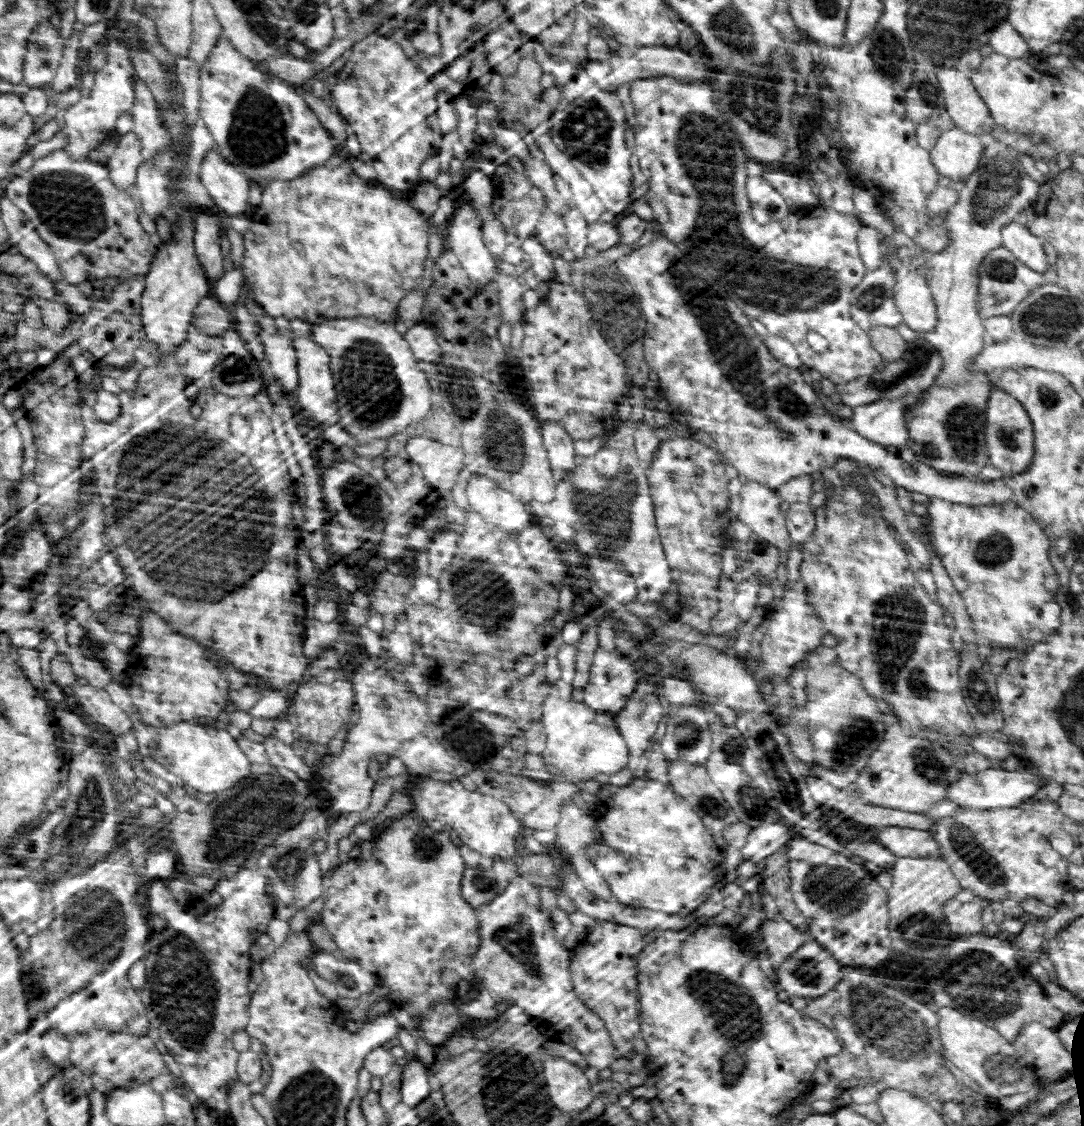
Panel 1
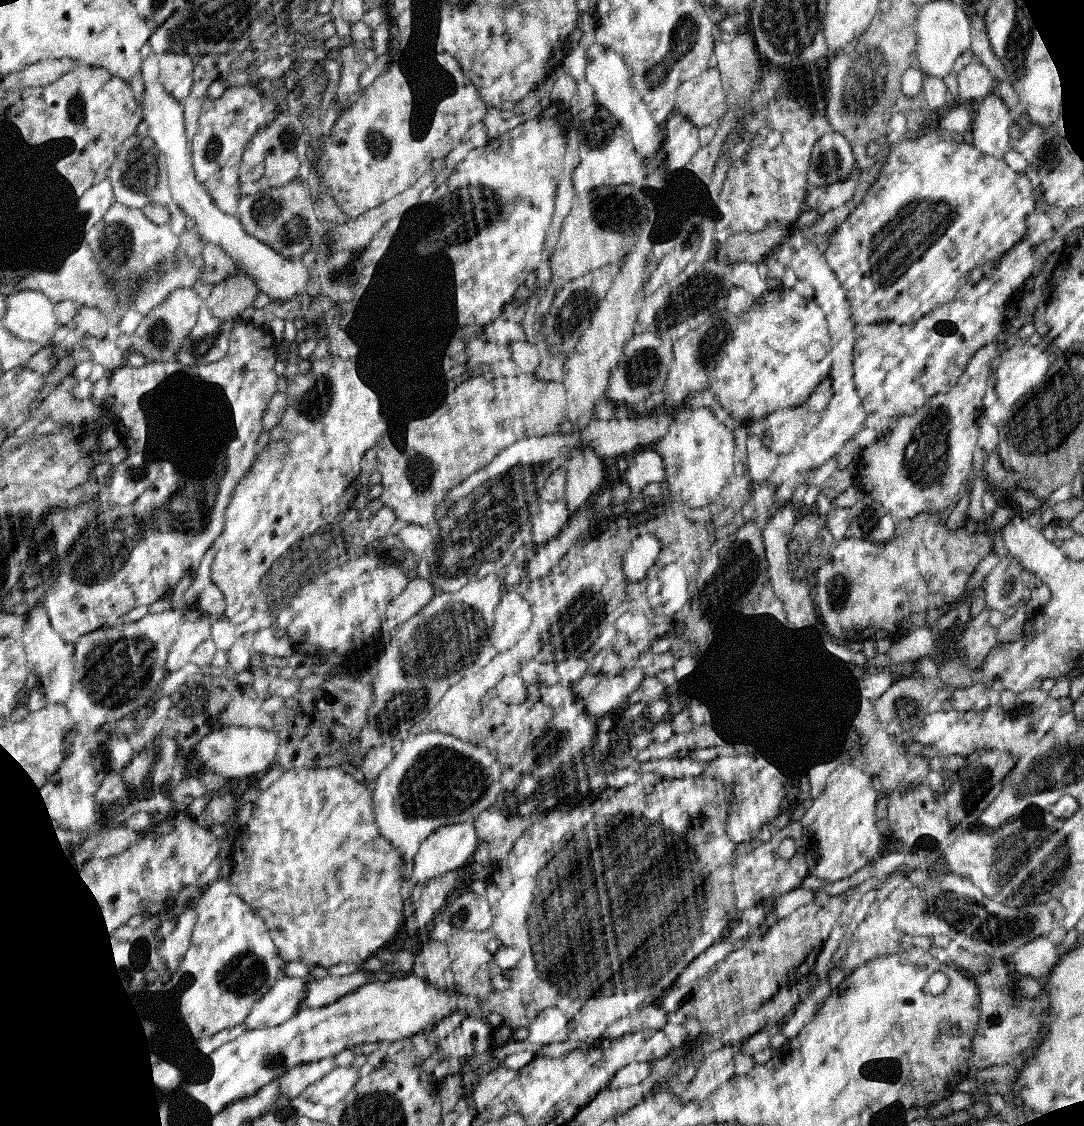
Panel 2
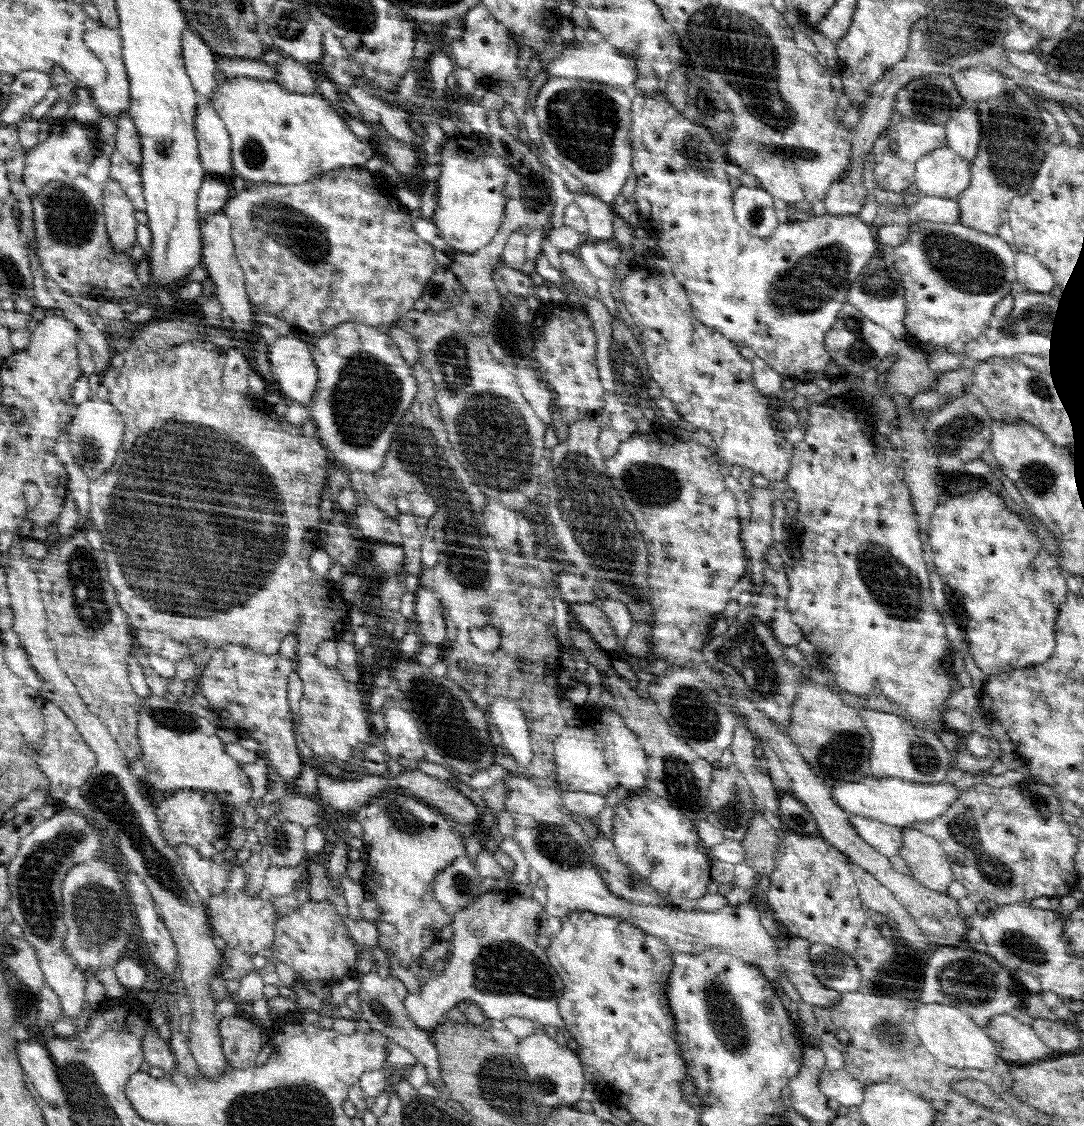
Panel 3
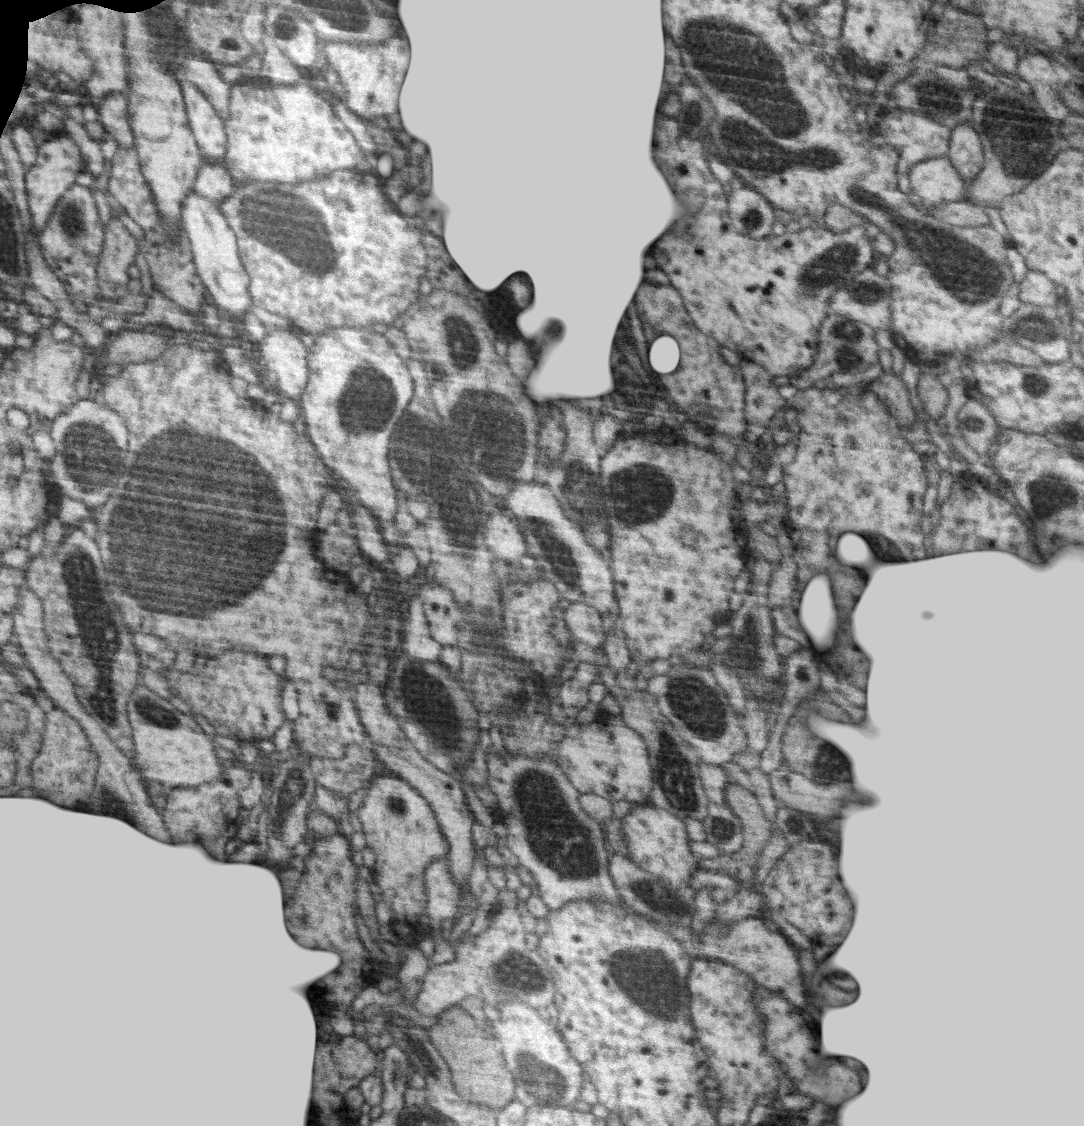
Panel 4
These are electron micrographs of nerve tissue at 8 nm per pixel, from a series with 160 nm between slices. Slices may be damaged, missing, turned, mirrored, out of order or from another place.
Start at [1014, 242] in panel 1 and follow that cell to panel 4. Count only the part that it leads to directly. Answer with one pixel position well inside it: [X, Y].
[1035, 289]

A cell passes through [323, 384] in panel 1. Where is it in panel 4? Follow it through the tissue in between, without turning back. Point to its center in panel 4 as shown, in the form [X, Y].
[283, 353]

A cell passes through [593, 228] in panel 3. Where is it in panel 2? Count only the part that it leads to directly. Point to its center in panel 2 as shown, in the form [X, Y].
[193, 633]

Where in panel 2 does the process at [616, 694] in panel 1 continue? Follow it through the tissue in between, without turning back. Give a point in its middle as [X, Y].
[648, 467]

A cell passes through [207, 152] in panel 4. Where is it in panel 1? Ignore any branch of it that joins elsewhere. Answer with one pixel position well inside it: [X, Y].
[229, 188]

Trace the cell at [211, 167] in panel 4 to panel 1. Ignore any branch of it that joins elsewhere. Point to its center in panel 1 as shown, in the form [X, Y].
[208, 239]

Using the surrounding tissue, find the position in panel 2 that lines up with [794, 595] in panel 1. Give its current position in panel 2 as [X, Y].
[487, 315]

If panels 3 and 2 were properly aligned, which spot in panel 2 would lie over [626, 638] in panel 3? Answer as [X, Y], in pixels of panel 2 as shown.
[584, 459]

